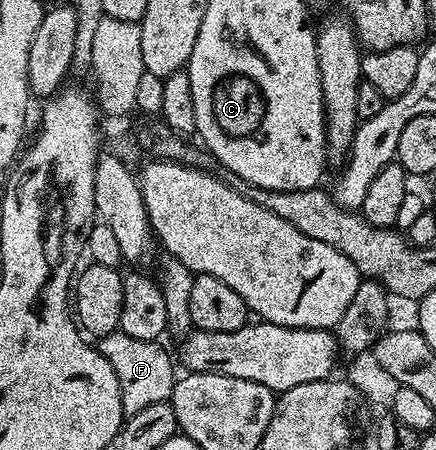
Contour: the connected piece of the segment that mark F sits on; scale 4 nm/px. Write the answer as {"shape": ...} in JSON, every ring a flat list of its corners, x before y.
{"shape":[[120,330,99,340,98,348,104,358,114,368,122,391,125,416,137,414,152,403,169,400,175,385,176,371,171,357,160,345,161,342,131,338]]}

